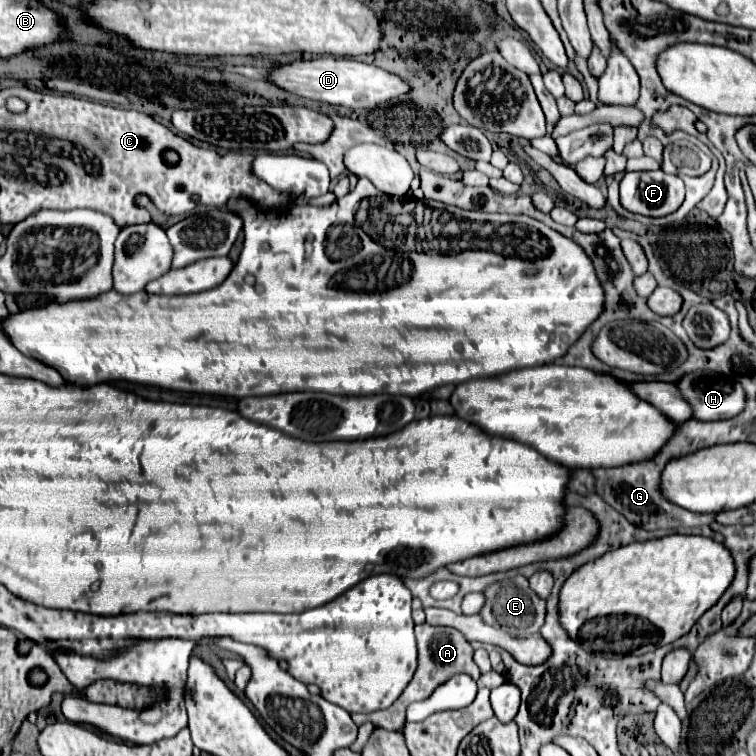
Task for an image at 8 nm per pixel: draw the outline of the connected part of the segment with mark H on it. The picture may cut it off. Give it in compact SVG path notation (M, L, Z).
M686 372L680 376L678 386L682 390L682 396L692 404L694 418L698 420L726 420L738 416L746 408L746 390L738 380L728 378L716 378L712 374L698 374L698 372Z

